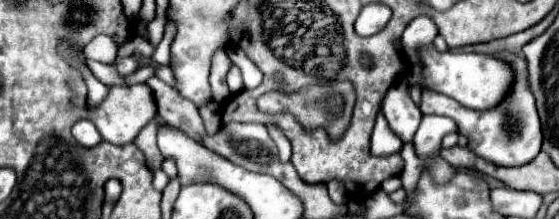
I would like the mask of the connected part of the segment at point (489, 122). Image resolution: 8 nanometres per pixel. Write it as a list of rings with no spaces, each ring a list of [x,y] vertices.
[[[500,54],[504,60],[508,60],[516,70],[516,86],[512,94],[494,110],[468,110],[460,106],[456,100],[436,94],[434,90],[422,90],[422,102],[420,110],[422,114],[440,114],[448,116],[458,124],[458,132],[468,138],[468,148],[478,154],[480,158],[498,164],[498,166],[524,166],[526,162],[532,162],[542,146],[542,130],[540,120],[534,104],[534,96],[528,88],[528,72],[526,72],[526,60],[518,54]]]

